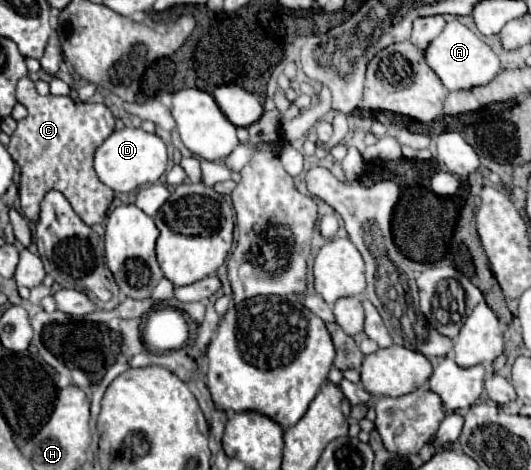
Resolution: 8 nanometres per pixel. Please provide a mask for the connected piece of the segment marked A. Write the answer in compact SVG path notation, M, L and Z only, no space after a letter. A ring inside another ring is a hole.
M450 20L446 24L444 32L428 46L424 58L450 92L462 90L462 88L484 86L492 82L494 76L500 72L500 58L492 52L492 48L458 20Z

